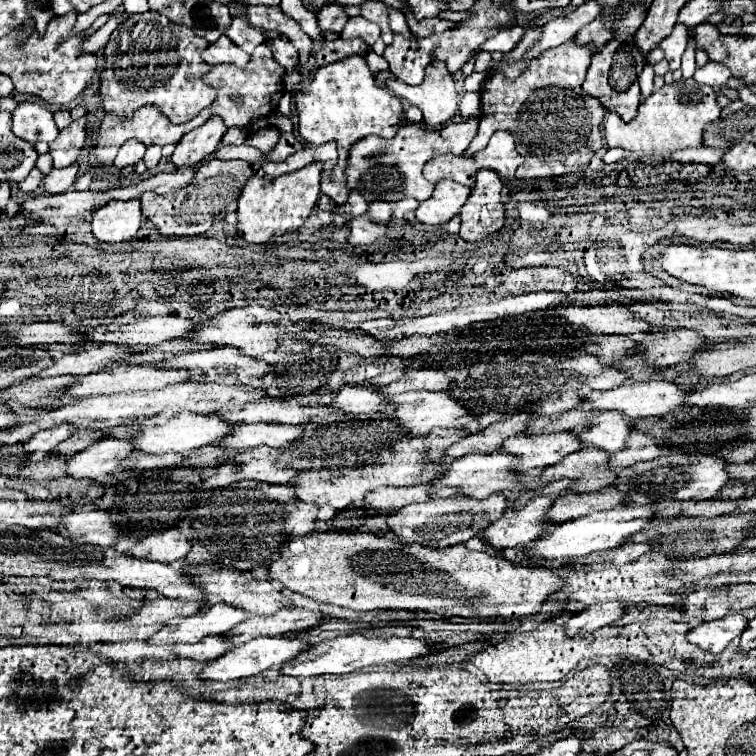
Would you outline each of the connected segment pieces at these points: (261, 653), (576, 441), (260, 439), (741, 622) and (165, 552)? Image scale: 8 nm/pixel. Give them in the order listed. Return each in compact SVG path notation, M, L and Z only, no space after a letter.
M260 636L260 638L254 638L254 640L246 642L246 644L242 644L242 646L232 648L224 656L212 660L200 672L200 678L226 682L226 680L236 680L236 678L244 678L244 676L254 676L254 674L260 674L264 670L270 670L270 668L276 668L276 666L286 664L288 660L296 658L306 646L308 646L308 642L304 642L302 638L290 638L290 636Z
M558 432L558 434L534 434L534 436L512 436L504 440L502 450L510 454L520 454L522 462L516 466L516 470L528 472L536 466L552 466L560 462L564 456L578 452L584 444L580 442L580 436L574 432Z
M258 422L258 424L242 424L228 436L226 440L220 442L222 448L236 448L236 450L246 450L246 448L256 448L256 446L274 446L276 444L292 444L304 434L304 424L274 424L274 422Z
M736 610L724 618L702 622L700 626L692 628L688 632L688 640L698 644L704 650L720 654L728 642L732 642L734 638L738 638L744 632L746 626L748 626L746 616L742 614L742 610Z
M166 528L162 532L146 536L138 546L134 546L128 554L134 558L156 560L156 562L174 562L186 558L192 542L180 534L178 528Z

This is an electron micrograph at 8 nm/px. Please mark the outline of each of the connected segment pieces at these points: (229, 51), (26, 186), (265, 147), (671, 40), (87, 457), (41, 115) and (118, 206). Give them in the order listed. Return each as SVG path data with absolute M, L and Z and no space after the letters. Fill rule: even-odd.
M220 36L214 44L210 44L204 52L202 52L202 60L208 64L222 64L222 62L232 62L236 66L244 66L248 64L250 56L240 52L240 48L236 48L236 44L232 44L232 40L228 40L226 36Z
M32 168L32 172L28 174L28 178L26 178L24 182L20 182L18 188L20 188L22 192L30 194L30 192L34 192L34 190L40 186L40 180L42 180L42 172L40 172L38 168Z
M268 126L268 128L260 128L258 132L254 132L254 134L246 137L245 143L250 146L256 146L264 154L268 154L268 152L274 150L278 140L280 140L280 130Z
M679 22L675 24L674 30L672 30L672 34L668 38L660 40L658 48L664 52L664 56L666 56L672 70L680 68L680 58L684 54L686 42L688 42L688 28Z
M102 438L90 448L74 454L68 460L68 474L74 478L88 478L96 480L102 474L114 472L124 458L134 452L132 440L118 440L118 438Z
M32 100L18 102L16 110L12 112L12 132L30 142L52 142L58 136L58 128L52 120L52 112Z
M110 200L104 208L96 210L92 234L100 242L124 242L136 236L142 222L140 200Z

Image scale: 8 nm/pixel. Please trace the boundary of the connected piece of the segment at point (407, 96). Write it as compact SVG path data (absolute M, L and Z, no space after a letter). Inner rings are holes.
M436 60L428 64L424 82L418 86L410 86L400 80L386 80L386 88L394 96L420 108L424 122L430 126L444 124L458 112L458 94L444 62Z

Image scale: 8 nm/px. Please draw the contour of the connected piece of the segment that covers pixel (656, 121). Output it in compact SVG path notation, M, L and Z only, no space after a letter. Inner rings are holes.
M682 78L654 90L638 106L634 120L624 122L616 112L604 112L604 138L610 148L624 148L636 152L674 152L684 148L700 148L706 122L720 116L716 92L710 86L698 84L694 78Z

